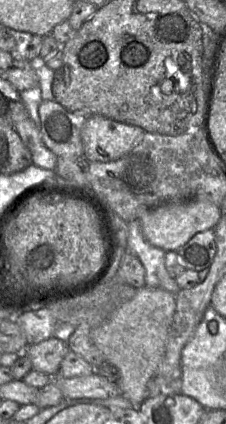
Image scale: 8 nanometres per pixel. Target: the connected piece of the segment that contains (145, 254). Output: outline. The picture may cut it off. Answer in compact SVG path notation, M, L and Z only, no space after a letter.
M140 220L127 223L127 251L136 255L145 269L145 286L177 294L181 289L165 268L166 252L150 244L144 237Z

